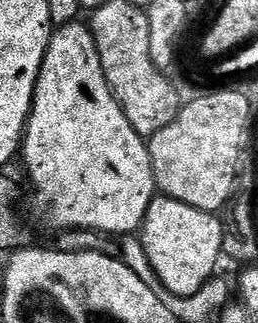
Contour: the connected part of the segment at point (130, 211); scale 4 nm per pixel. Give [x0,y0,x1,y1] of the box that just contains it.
[22,22,157,237]

